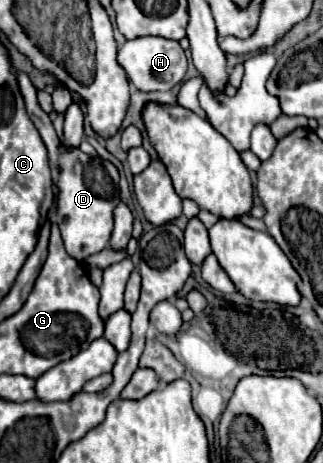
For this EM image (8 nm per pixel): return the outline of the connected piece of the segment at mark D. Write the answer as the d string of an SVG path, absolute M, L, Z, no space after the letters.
M18 73L18 83L20 83L20 91L24 95L24 101L26 101L26 111L28 111L30 119L34 121L42 141L46 143L50 165L54 167L54 163L58 163L58 167L62 167L62 171L58 171L58 179L56 179L56 187L58 187L56 225L60 227L68 255L82 263L86 257L108 247L110 233L112 233L112 209L120 201L118 171L108 161L104 161L100 157L88 157L86 153L82 153L76 147L74 147L74 151L62 151L62 139L56 135L48 113L44 113L42 107L38 107L34 85L30 83L30 79L24 73Z

